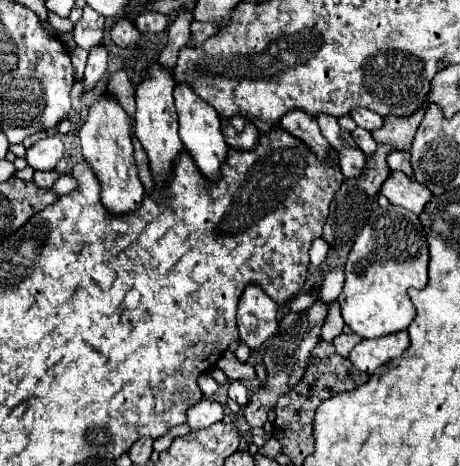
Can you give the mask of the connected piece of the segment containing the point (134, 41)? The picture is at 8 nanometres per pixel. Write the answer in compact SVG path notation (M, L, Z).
M120 18L112 28L110 28L110 38L116 46L120 48L134 48L140 42L140 32L132 24L130 18Z

